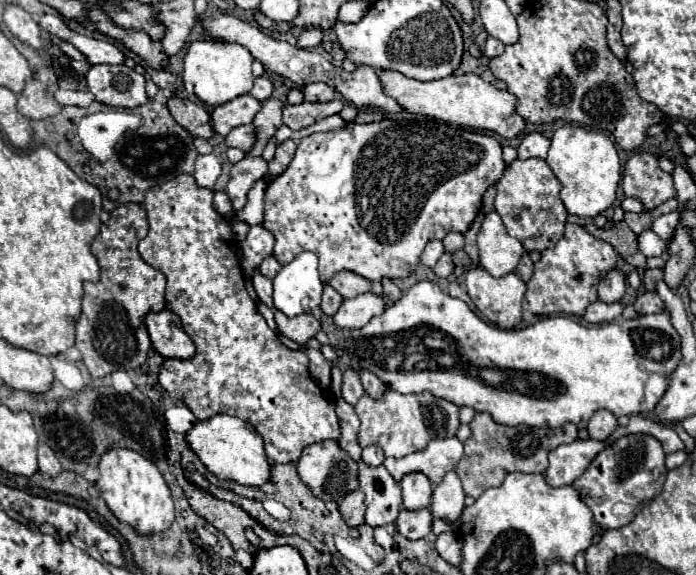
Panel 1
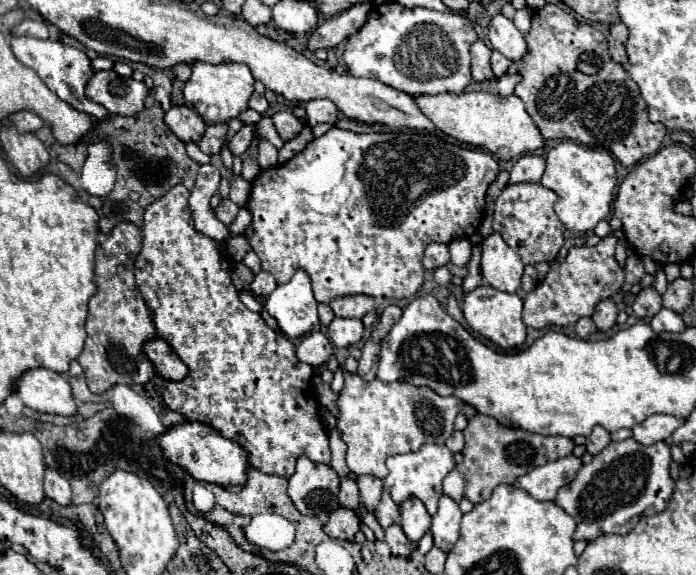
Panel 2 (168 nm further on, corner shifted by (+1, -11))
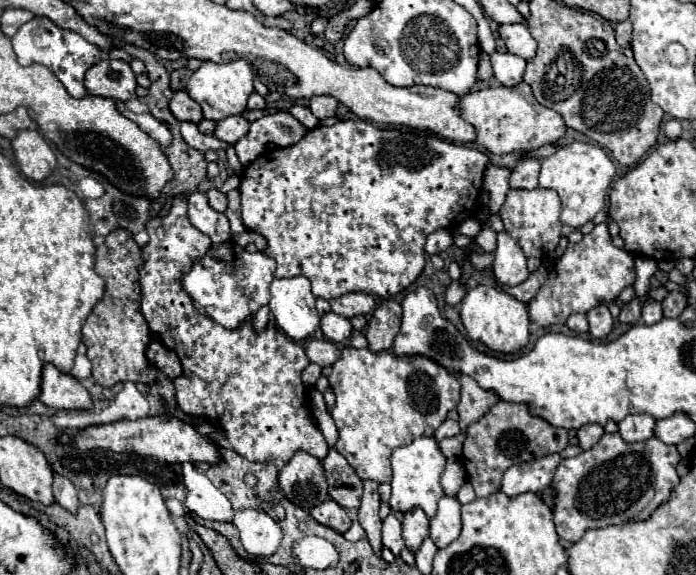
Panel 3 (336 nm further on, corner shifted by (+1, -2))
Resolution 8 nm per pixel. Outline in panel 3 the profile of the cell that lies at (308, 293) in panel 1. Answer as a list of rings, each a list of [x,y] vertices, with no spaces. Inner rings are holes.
[[[306,277],[274,279],[270,283],[270,311],[278,327],[294,341],[306,341],[320,325],[316,311],[316,297],[312,297],[310,281]]]

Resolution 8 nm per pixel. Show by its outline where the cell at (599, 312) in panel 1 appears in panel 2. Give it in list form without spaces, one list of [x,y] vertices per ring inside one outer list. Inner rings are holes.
[[[580,318],[578,320],[578,324],[576,324],[576,334],[580,336],[580,338],[586,338],[590,332],[596,332],[598,328],[596,328],[596,324],[592,322],[592,318]]]

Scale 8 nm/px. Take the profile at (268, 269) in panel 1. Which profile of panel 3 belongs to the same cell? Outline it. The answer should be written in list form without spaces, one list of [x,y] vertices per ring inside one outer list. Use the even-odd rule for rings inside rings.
[[[234,241],[210,245],[204,257],[192,263],[192,269],[182,275],[182,289],[192,297],[194,307],[220,323],[226,329],[238,329],[244,321],[252,319],[260,307],[268,305],[268,287],[274,279],[276,261],[266,253],[250,253]]]

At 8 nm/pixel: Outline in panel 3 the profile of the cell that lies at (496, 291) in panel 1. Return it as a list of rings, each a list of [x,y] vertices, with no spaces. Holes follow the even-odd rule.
[[[478,285],[470,289],[460,303],[460,319],[472,341],[480,341],[496,353],[516,353],[528,345],[530,319],[526,305],[496,287]]]

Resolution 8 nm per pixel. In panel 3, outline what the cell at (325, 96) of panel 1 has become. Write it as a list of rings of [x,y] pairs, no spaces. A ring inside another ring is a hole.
[[[316,95],[310,99],[310,111],[316,119],[324,119],[324,117],[332,117],[336,115],[336,109],[338,109],[338,101],[330,95]]]

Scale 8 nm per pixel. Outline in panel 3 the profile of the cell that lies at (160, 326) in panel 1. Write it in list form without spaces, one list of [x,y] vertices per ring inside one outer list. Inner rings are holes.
[[[152,343],[148,347],[148,353],[146,353],[150,365],[154,365],[156,369],[160,369],[162,373],[168,375],[168,379],[176,379],[178,375],[182,375],[182,365],[180,365],[180,359],[178,355],[168,349],[166,345],[162,343]]]

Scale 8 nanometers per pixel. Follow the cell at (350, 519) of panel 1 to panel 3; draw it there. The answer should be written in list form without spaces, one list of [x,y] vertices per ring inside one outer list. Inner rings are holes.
[[[324,501],[318,507],[314,507],[310,513],[318,523],[322,523],[326,527],[332,527],[338,533],[348,531],[350,525],[352,525],[350,517],[346,515],[346,511],[336,501]]]

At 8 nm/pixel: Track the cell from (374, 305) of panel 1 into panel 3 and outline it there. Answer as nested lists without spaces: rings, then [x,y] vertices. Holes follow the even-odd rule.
[[[326,313],[320,321],[320,329],[326,339],[334,343],[346,343],[352,335],[352,325],[348,319],[336,315],[336,313]]]

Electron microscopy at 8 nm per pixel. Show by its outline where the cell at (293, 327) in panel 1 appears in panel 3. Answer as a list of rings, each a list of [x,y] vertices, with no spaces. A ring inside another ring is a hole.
[[[310,339],[306,343],[306,355],[312,363],[318,363],[320,367],[328,367],[340,359],[340,349],[332,341]]]

